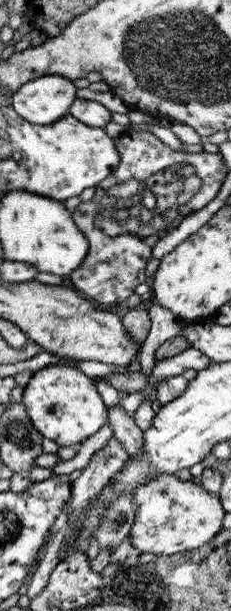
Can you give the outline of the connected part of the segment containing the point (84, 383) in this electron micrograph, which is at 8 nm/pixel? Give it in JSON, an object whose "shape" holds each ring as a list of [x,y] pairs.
{"shape":[[[55,368],[34,372],[30,381],[24,387],[22,403],[34,427],[46,439],[52,439],[62,447],[68,447],[68,445],[73,447],[76,443],[83,442],[88,439],[88,436],[94,435],[100,430],[108,420],[108,410],[102,397],[98,394],[94,379],[75,370]]]}

